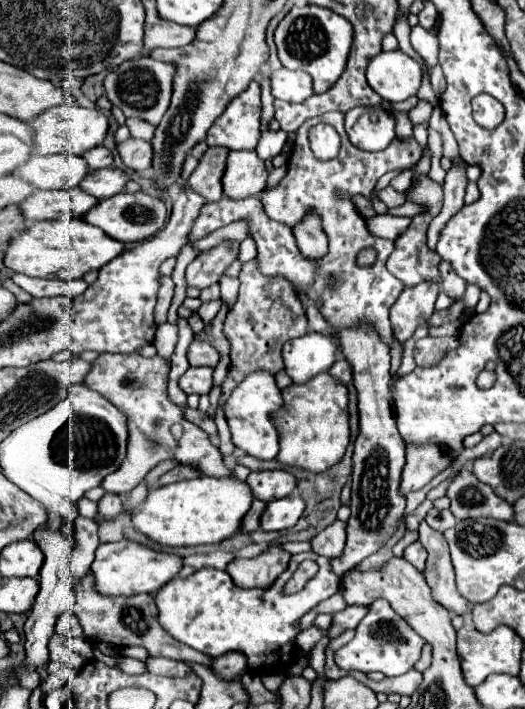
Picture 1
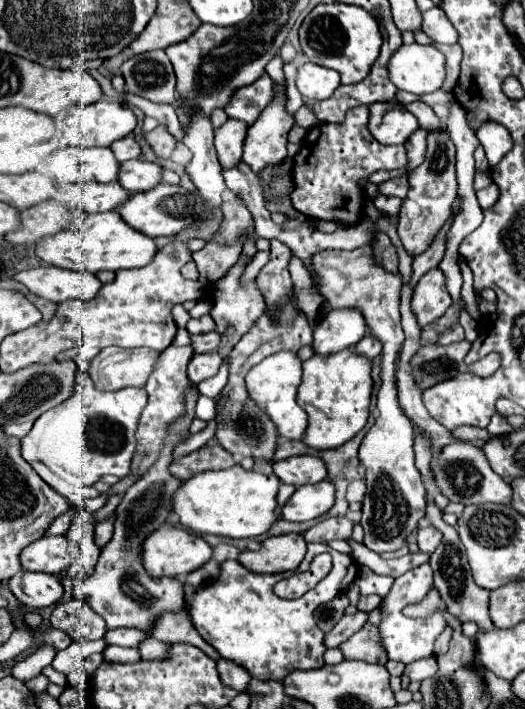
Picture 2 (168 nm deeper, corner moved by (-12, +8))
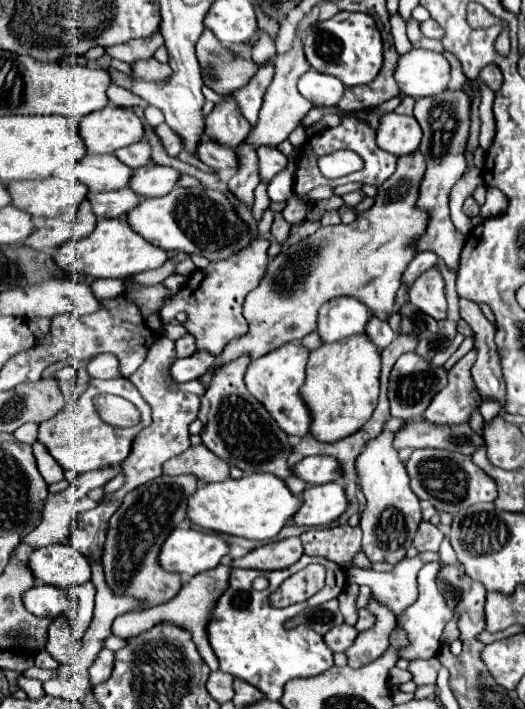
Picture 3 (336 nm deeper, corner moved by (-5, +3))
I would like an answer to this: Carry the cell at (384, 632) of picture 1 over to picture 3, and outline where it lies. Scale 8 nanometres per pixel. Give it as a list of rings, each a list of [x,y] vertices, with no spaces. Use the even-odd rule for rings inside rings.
[[[427,563],[419,575],[417,575],[417,585],[419,585],[419,597],[413,605],[409,605],[409,609],[405,609],[405,613],[397,615],[397,625],[407,633],[407,645],[397,649],[397,655],[401,659],[407,659],[407,661],[415,661],[415,659],[431,659],[437,655],[441,643],[441,633],[443,633],[443,627],[453,619],[453,611],[447,607],[443,595],[439,593],[437,589],[437,571],[439,571],[439,563]]]

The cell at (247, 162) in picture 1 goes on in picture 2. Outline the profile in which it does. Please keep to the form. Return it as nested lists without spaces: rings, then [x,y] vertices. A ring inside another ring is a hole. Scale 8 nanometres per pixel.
[[[280,82],[274,86],[274,96],[272,102],[268,104],[268,108],[264,108],[264,112],[260,114],[260,118],[248,128],[248,136],[244,140],[244,156],[242,160],[254,170],[260,172],[264,166],[268,164],[278,164],[286,158],[286,144],[288,144],[288,132],[292,130],[292,126],[296,124],[294,114],[290,114],[286,110],[286,84]]]

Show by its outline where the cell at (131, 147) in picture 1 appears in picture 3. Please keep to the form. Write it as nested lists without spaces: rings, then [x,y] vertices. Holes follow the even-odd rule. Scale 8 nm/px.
[[[161,123],[161,125],[155,129],[155,133],[159,135],[159,139],[161,139],[165,151],[167,151],[171,157],[177,157],[177,155],[181,153],[181,149],[183,149],[181,139],[179,139],[171,129],[169,129],[167,123]]]

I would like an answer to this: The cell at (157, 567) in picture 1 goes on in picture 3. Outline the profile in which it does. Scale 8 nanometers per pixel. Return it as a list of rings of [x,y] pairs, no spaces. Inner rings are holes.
[[[177,527],[165,539],[157,561],[165,571],[179,573],[183,579],[189,579],[197,573],[217,567],[227,551],[227,543],[217,533],[207,533],[193,527]]]

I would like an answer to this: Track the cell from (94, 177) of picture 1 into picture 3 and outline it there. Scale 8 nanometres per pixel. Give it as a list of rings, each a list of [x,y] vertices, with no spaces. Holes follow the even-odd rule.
[[[143,165],[141,169],[133,171],[133,177],[129,181],[129,187],[141,197],[161,197],[165,193],[169,193],[175,183],[179,179],[179,173],[171,167],[163,167],[163,165]]]

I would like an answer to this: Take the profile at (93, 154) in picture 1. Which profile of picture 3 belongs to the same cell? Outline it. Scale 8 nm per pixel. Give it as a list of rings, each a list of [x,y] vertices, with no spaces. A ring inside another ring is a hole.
[[[139,141],[125,149],[117,149],[115,155],[117,155],[117,159],[121,159],[121,163],[129,165],[131,169],[137,169],[151,161],[151,147],[147,141]]]

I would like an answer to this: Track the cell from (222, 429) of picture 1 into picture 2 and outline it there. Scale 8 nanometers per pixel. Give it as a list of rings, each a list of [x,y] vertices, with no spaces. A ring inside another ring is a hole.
[[[240,464],[220,470],[202,472],[182,482],[180,492],[172,498],[172,512],[180,522],[196,534],[216,534],[228,538],[254,538],[272,528],[278,516],[278,486],[280,480],[274,474],[260,474],[256,470],[244,470]]]

